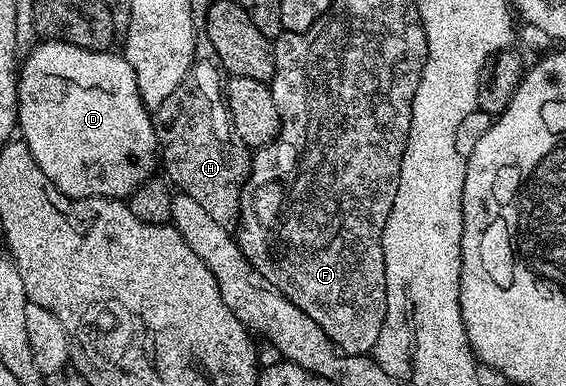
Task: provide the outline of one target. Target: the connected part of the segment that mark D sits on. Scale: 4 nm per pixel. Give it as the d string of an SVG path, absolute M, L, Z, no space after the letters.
M42 40L34 44L32 48L24 54L19 65L17 74L17 129L20 140L27 143L35 163L39 163L39 171L51 179L53 188L68 197L111 197L114 199L128 198L134 193L144 181L154 176L159 165L157 136L153 130L153 118L150 110L145 108L143 99L139 95L139 89L135 83L135 71L131 71L131 63L120 52L102 51L96 53L83 47L75 47L71 43L62 41Z

